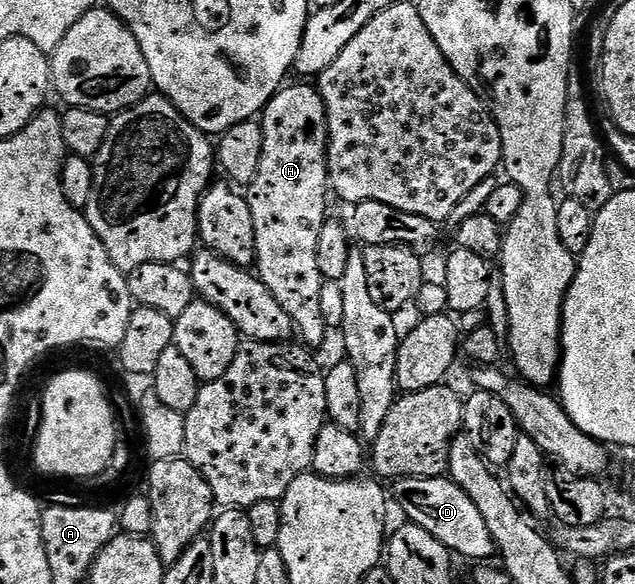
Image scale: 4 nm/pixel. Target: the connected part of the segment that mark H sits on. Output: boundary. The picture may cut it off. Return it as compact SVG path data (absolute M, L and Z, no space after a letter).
M298 81L295 87L291 85L283 86L281 91L271 97L266 103L265 109L260 112L260 122L262 132L264 133L264 153L260 159L260 169L256 173L256 181L252 181L252 185L245 192L248 205L252 209L252 225L256 225L256 274L262 280L264 285L268 285L268 293L272 293L272 297L276 297L276 301L280 301L280 309L284 309L284 313L288 313L288 317L292 317L296 328L296 335L307 348L315 349L326 339L328 328L324 321L324 313L320 313L320 289L324 282L320 273L320 265L316 262L316 244L320 242L320 229L324 229L328 212L326 212L326 195L331 194L330 174L328 173L328 165L326 164L326 145L330 142L330 131L328 129L328 121L326 120L326 106L320 97L317 86L308 84L306 81Z

